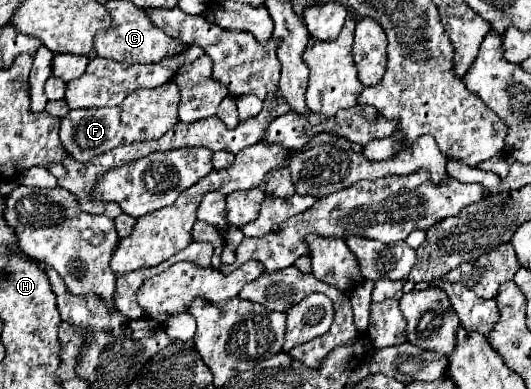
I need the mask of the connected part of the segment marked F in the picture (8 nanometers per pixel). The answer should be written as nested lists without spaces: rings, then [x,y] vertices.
[[[167,82],[159,88],[135,90],[119,106],[113,108],[71,110],[69,116],[65,116],[61,122],[59,130],[61,144],[69,156],[87,162],[121,144],[159,138],[177,124],[177,108],[179,108],[179,86],[175,82]]]

